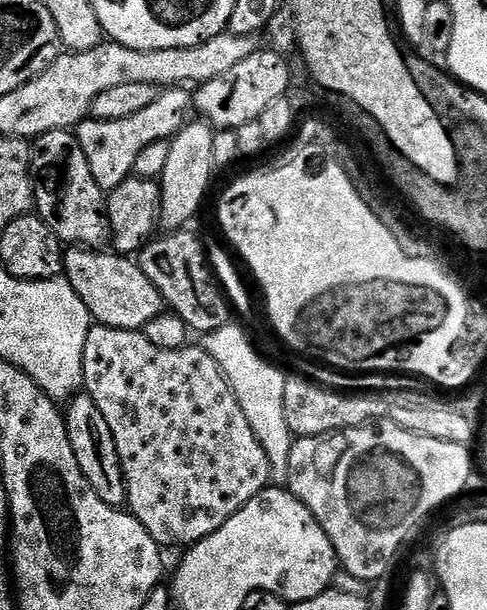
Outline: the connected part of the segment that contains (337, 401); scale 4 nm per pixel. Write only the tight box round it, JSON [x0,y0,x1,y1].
[285,376,387,437]

